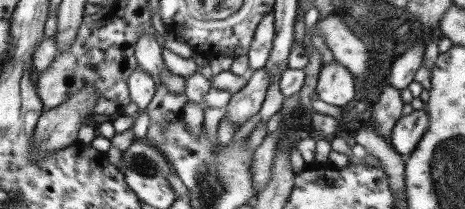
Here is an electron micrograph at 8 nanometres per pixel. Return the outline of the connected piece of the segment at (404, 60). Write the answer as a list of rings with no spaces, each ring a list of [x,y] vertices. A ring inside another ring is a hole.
[[[415,42],[393,62],[389,82],[396,88],[408,88],[424,62],[424,42]]]

